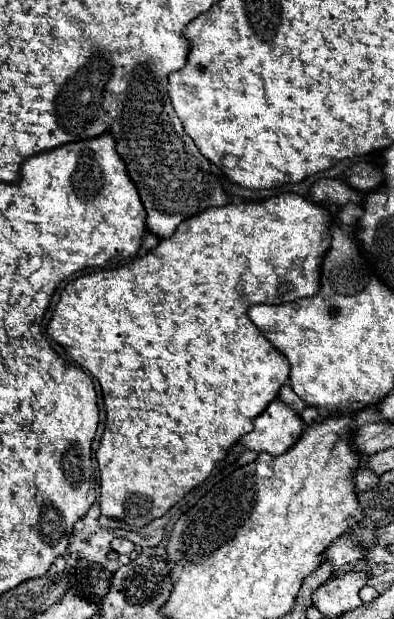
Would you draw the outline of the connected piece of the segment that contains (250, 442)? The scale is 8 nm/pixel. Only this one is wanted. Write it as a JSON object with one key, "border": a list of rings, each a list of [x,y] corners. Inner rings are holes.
{"border":[[[275,398],[265,412],[253,420],[253,430],[245,434],[239,444],[255,452],[269,452],[271,456],[277,456],[289,450],[291,444],[299,440],[301,432],[301,416]]]}

